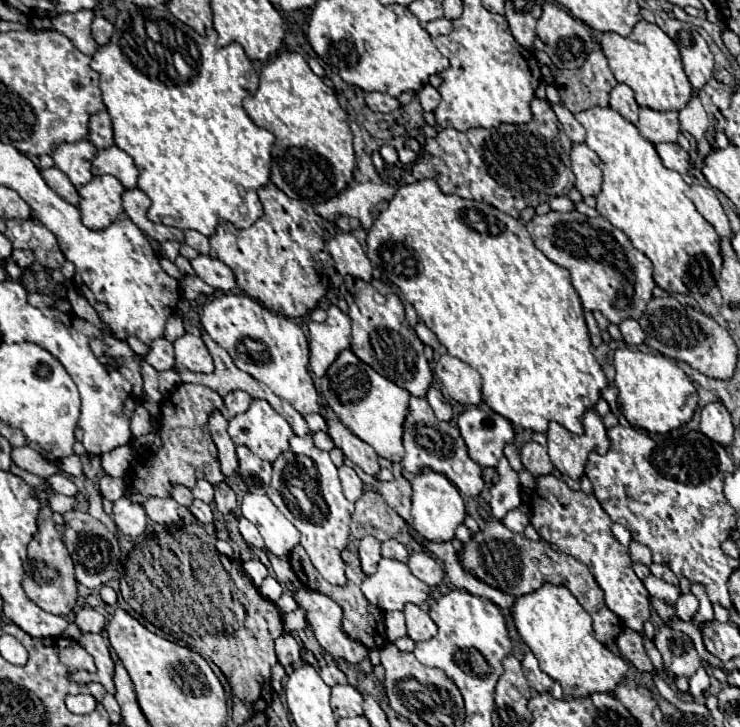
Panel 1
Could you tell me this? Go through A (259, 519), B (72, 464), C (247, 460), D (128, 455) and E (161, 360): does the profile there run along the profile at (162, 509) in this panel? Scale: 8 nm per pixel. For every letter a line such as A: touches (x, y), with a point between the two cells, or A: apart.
A: apart
B: apart
C: apart
D: apart
E: apart

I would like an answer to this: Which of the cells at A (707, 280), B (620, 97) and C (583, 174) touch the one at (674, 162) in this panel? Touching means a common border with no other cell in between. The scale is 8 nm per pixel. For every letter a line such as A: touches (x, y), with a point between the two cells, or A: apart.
A: touches (665, 165)
B: apart
C: apart

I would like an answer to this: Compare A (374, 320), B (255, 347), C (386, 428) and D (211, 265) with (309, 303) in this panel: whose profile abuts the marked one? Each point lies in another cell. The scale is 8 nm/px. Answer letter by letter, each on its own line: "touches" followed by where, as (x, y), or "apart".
A: apart
B: touches (266, 306)
C: apart
D: touches (228, 267)

